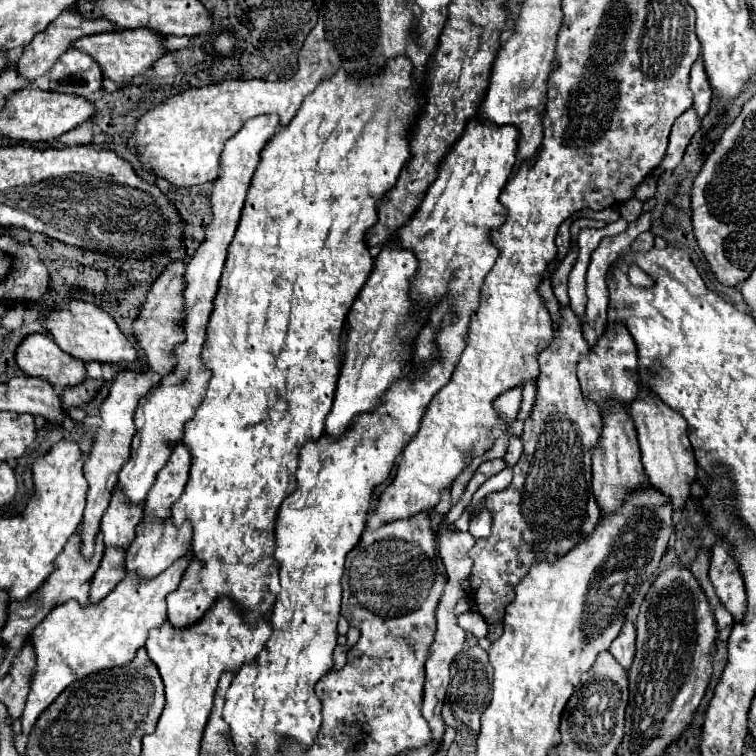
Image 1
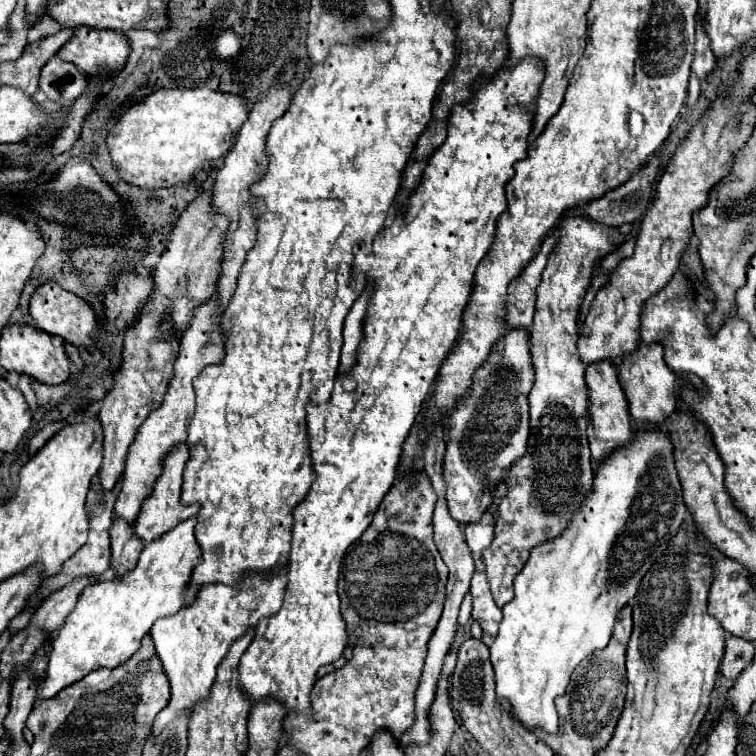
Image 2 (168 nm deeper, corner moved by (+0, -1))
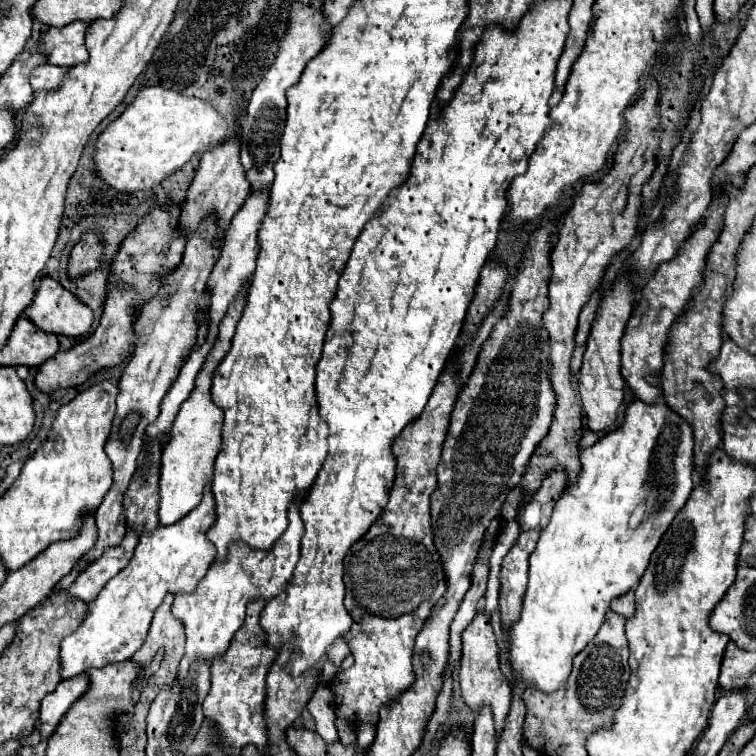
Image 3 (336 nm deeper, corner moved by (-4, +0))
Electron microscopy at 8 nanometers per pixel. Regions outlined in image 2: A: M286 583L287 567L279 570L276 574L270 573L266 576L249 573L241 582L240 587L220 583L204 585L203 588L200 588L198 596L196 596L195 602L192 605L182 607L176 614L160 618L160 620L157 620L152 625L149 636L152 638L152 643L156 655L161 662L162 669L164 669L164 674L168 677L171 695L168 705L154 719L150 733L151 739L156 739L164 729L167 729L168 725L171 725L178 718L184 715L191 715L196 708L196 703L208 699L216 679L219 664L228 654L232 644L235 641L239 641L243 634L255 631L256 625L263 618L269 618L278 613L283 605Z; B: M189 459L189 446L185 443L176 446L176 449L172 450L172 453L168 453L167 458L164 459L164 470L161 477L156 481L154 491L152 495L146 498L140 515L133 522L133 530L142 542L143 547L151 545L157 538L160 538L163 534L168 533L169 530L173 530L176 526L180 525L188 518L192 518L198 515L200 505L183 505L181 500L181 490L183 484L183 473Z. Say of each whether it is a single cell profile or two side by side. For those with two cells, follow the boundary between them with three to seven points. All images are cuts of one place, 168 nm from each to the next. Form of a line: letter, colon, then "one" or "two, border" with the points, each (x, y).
A: one
B: one

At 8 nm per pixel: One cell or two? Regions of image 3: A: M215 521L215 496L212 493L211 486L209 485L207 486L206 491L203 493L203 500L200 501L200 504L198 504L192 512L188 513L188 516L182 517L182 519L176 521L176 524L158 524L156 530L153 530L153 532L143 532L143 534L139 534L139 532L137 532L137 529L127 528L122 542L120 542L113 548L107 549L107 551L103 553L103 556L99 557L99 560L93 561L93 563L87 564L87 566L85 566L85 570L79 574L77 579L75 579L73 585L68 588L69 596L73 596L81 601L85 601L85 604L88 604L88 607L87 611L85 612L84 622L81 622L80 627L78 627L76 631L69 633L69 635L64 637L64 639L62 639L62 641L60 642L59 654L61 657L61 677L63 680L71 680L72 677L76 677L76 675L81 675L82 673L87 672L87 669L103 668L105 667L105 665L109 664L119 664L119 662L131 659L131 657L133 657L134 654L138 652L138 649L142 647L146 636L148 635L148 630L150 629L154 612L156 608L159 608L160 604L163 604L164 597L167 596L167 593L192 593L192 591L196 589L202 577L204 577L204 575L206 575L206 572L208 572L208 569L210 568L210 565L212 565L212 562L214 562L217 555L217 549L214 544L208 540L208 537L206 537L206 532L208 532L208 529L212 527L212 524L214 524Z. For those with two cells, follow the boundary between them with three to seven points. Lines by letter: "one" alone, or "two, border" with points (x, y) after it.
A: two, border (139, 534), (130, 560), (97, 593), (89, 604)

